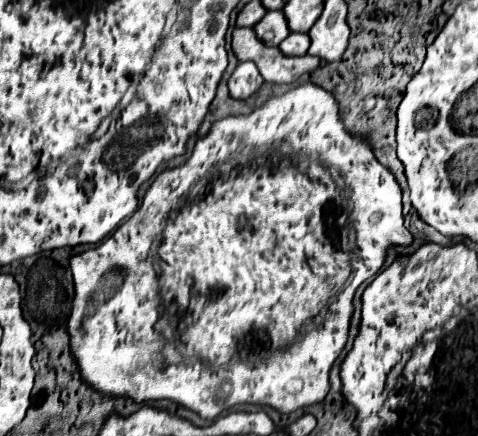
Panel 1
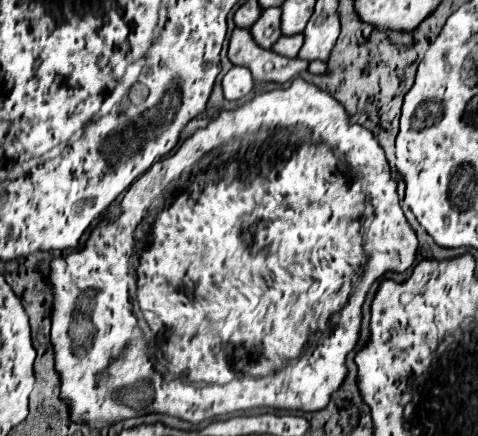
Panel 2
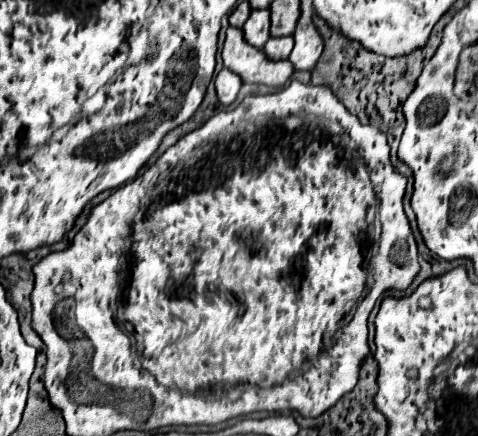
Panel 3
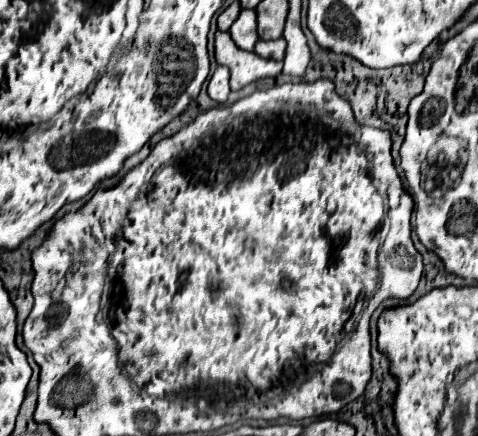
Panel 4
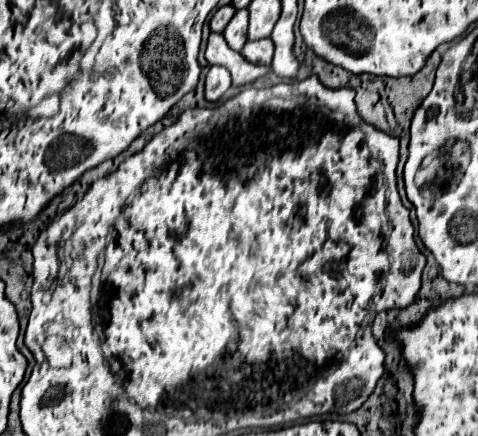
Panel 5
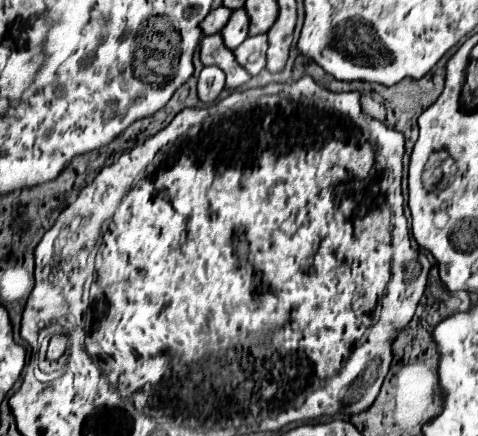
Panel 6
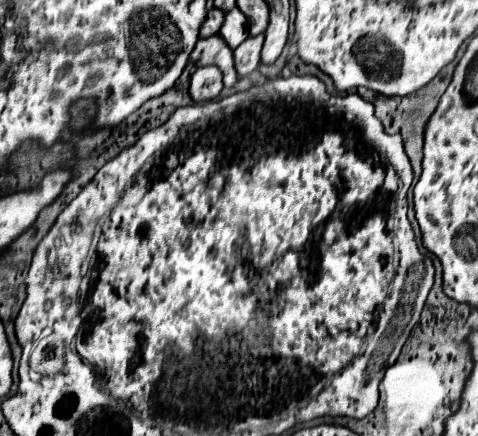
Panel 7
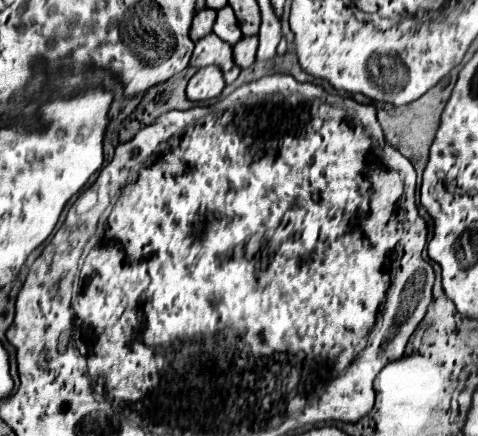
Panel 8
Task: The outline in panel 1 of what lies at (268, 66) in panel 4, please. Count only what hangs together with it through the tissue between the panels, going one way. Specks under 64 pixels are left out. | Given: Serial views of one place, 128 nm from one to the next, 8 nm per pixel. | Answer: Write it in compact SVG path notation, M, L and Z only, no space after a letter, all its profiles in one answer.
M236 28L232 34L232 50L240 62L252 60L266 82L290 84L302 74L314 72L320 66L316 56L284 56L278 48L266 46L258 40L254 28Z

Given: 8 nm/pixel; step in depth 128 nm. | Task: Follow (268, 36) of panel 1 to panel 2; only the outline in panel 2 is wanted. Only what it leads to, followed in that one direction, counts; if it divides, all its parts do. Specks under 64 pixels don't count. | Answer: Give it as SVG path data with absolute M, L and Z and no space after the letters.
M268 8L262 12L260 20L256 20L256 24L252 26L250 32L252 32L258 46L272 48L272 44L282 36L280 16L282 16L280 8Z

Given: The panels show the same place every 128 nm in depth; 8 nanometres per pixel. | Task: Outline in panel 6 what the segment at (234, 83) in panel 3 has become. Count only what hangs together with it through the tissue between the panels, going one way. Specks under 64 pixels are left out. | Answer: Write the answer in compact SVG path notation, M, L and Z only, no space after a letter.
M206 66L200 72L200 80L198 80L198 98L206 104L212 104L220 92L226 86L226 78L224 72L220 72L220 68L216 66Z

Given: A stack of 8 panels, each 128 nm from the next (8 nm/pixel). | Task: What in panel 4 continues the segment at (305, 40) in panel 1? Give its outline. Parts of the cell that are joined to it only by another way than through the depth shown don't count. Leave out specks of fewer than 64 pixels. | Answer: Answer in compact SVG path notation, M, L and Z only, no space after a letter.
M278 38L278 40L260 40L254 48L254 52L262 58L272 58L272 60L284 60L284 52L286 52L286 40Z

